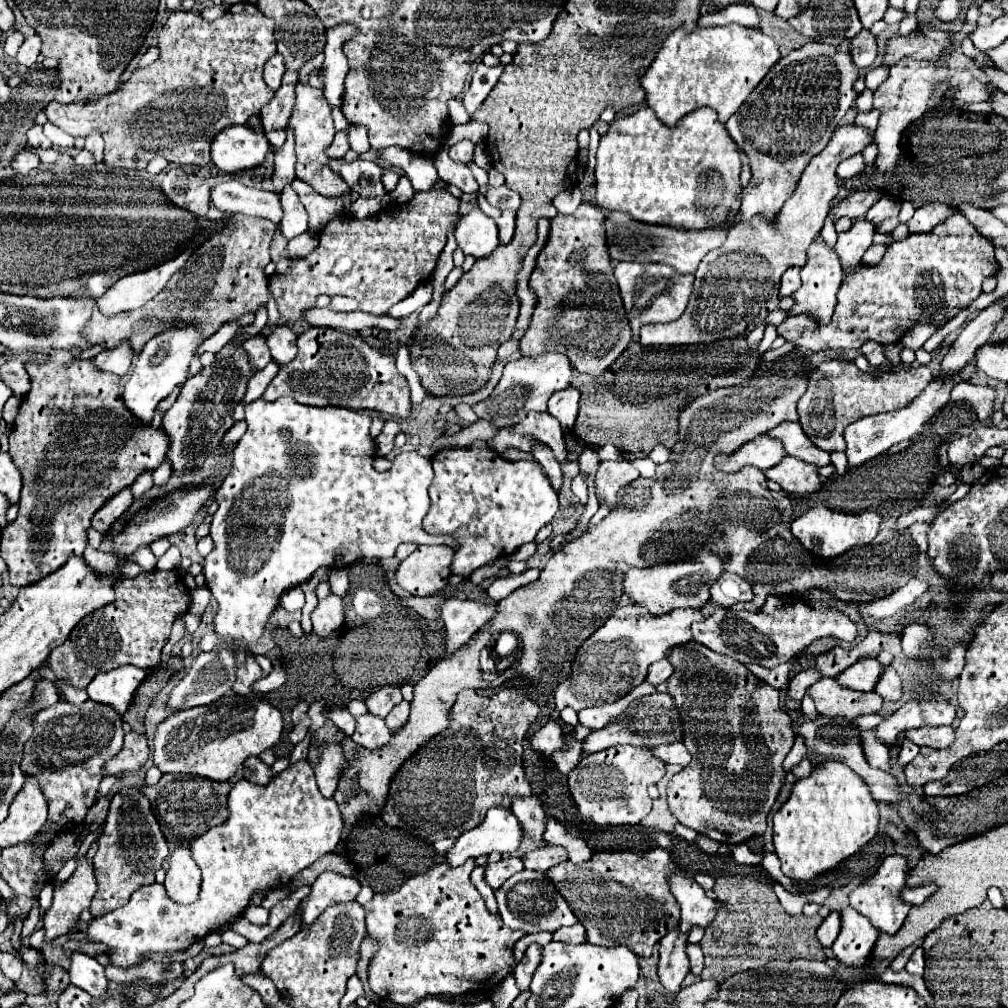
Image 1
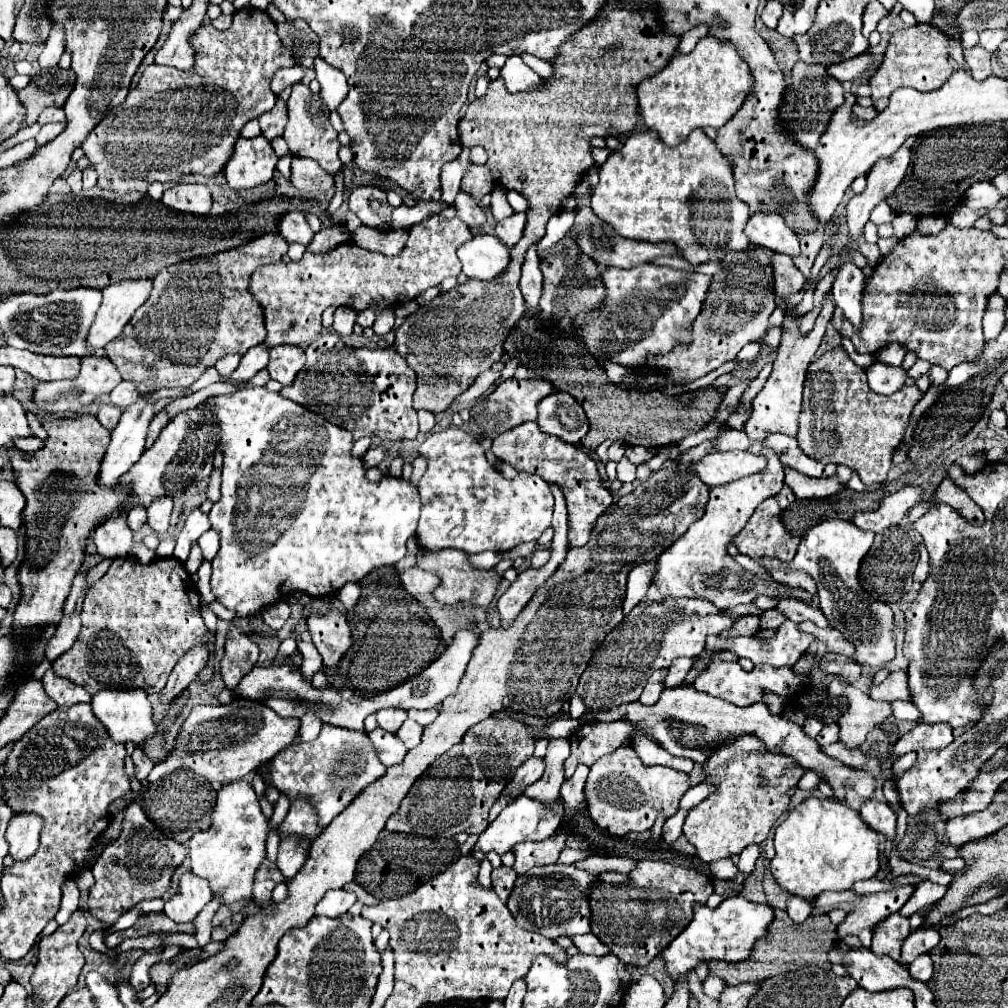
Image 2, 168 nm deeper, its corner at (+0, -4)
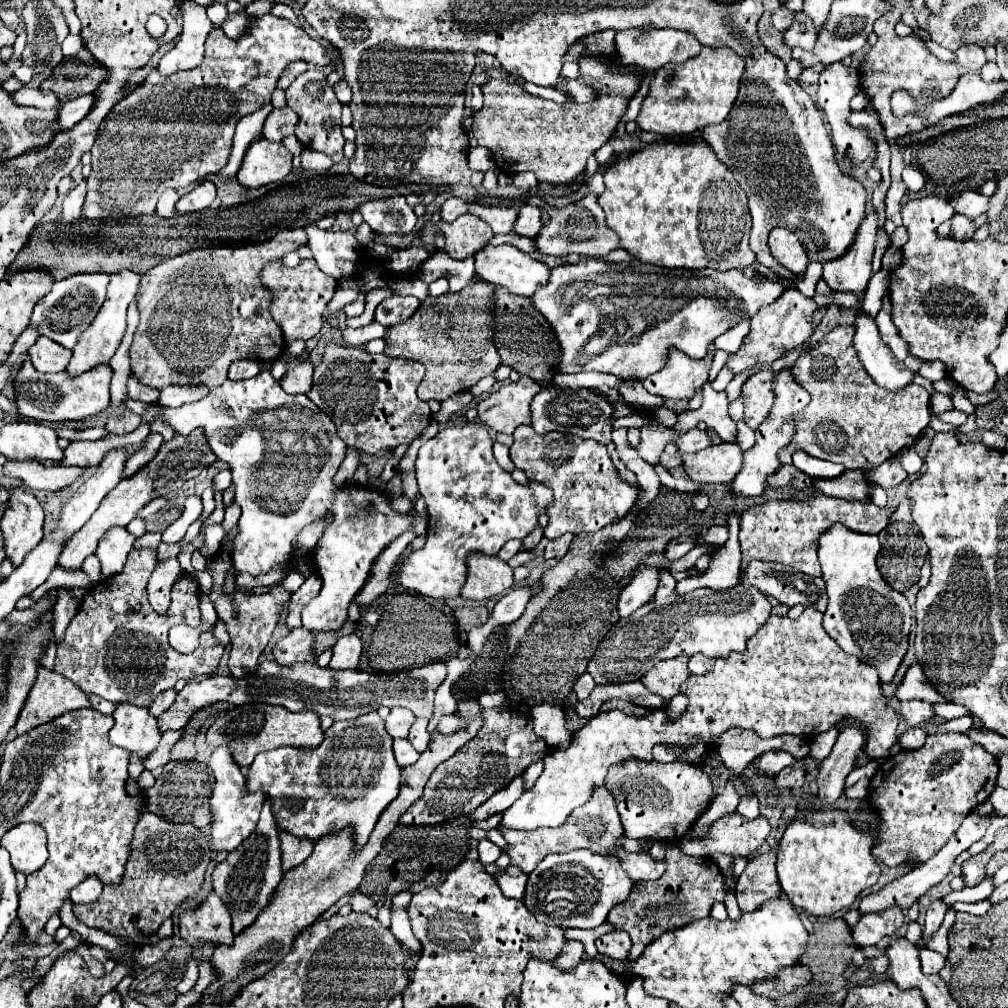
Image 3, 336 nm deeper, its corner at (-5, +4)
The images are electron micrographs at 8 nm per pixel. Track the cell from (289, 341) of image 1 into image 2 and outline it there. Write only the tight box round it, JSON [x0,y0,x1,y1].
[266,345,304,387]

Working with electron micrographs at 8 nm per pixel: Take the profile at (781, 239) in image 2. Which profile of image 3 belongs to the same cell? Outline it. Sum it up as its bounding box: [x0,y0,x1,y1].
[769,227,807,273]

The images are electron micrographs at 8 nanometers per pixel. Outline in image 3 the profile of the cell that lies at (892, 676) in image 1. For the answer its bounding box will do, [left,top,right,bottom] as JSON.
[933,703,967,719]

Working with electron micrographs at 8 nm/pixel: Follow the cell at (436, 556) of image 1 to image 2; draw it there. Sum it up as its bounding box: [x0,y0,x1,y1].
[418,549,502,607]

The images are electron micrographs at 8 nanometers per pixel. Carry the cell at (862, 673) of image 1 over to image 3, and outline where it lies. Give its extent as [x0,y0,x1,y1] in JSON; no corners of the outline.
[895,663,947,703]

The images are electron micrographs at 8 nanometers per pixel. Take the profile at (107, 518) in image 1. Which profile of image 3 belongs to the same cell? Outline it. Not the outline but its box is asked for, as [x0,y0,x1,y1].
[95,527,135,577]

